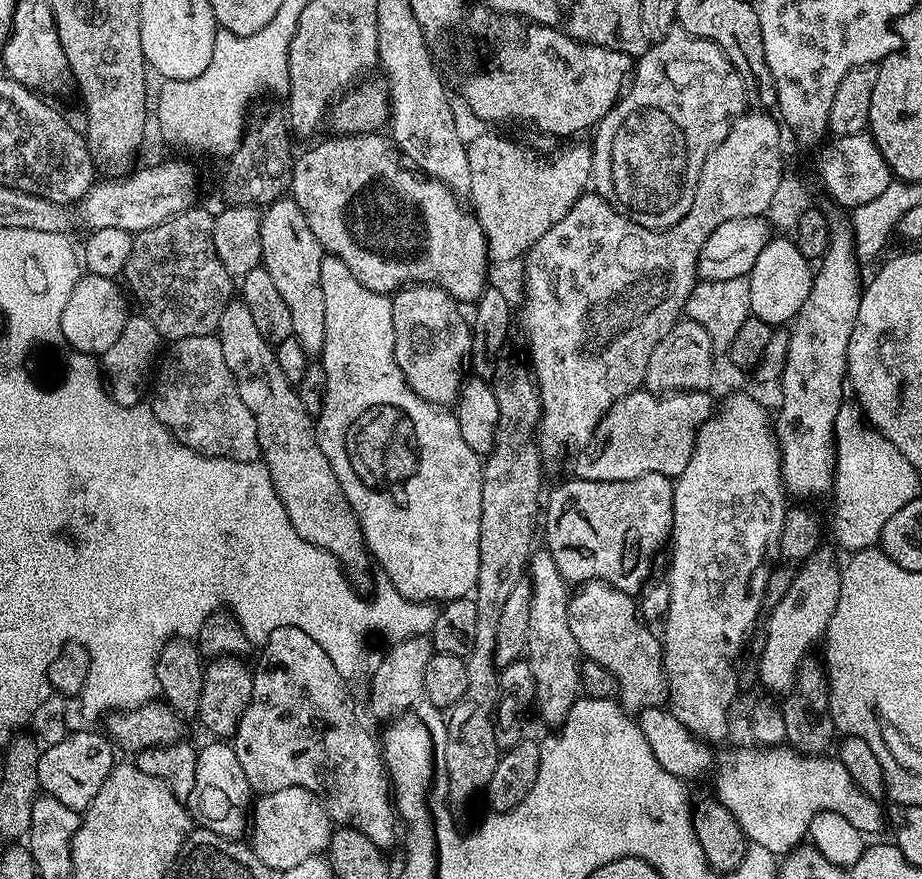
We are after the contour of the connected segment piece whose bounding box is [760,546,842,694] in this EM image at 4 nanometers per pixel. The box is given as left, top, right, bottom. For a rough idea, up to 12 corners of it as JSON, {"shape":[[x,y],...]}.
{"shape":[[821,546],[771,605],[760,680],[784,694],[838,605],[841,561]]}

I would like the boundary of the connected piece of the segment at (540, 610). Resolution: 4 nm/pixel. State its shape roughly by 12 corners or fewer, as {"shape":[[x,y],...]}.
{"shape":[[540,546],[528,559],[534,708],[559,726],[581,695],[570,585]]}

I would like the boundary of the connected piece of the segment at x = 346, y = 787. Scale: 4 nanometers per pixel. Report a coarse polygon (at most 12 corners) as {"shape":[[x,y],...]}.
{"shape":[[293,626],[234,737],[253,793],[290,786],[388,850],[398,816],[349,681]]}

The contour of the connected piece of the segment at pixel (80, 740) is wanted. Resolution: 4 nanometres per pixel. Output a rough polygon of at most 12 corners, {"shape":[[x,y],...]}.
{"shape":[[107,735],[41,751],[40,792],[83,813],[114,767]]}

